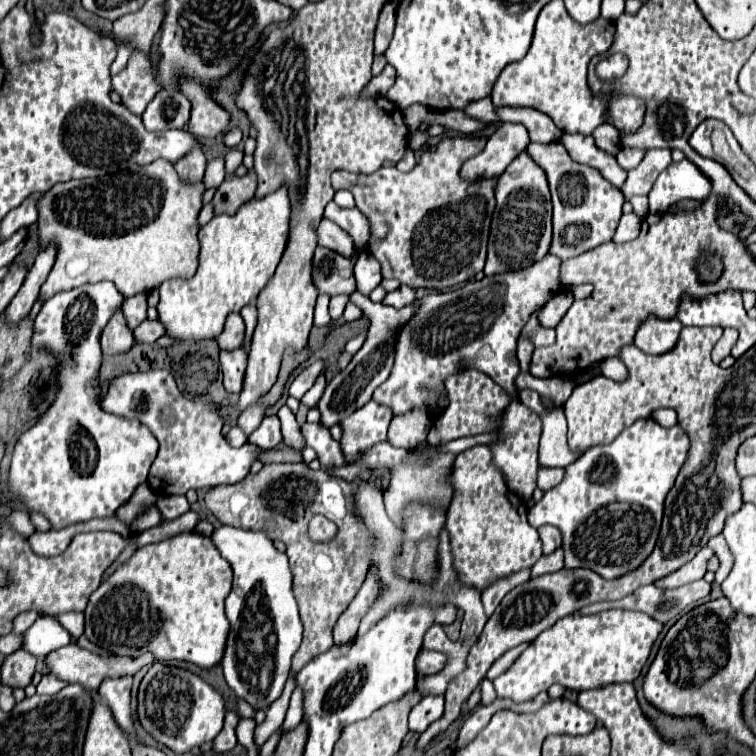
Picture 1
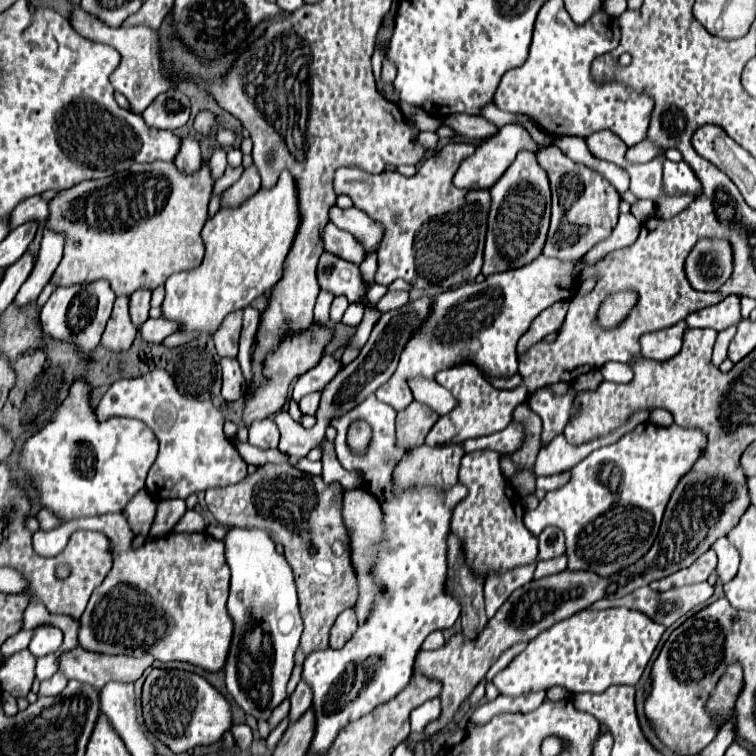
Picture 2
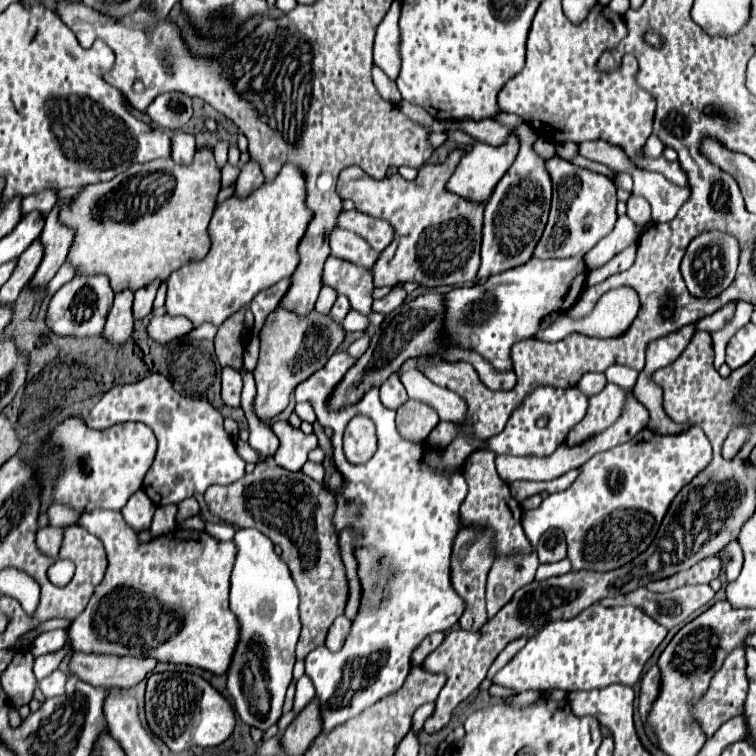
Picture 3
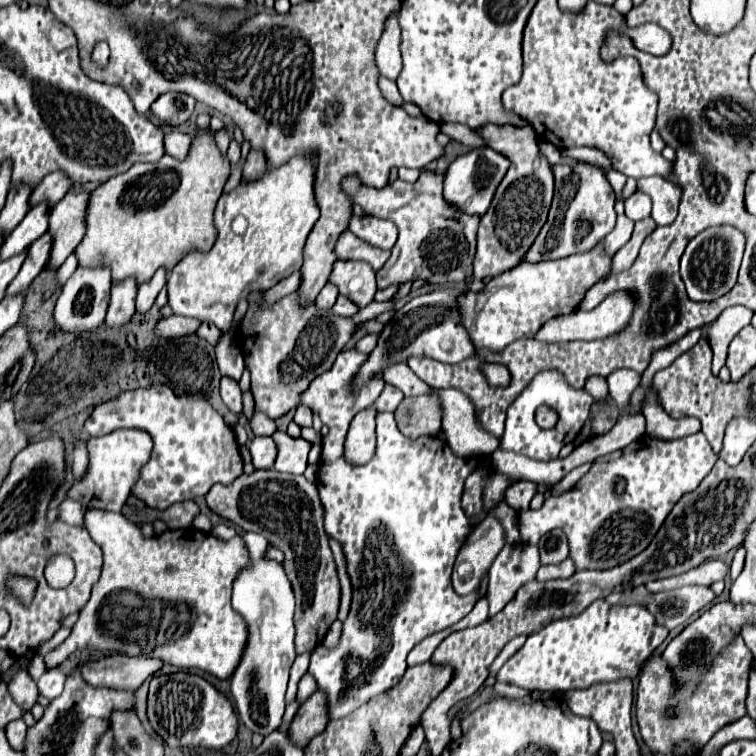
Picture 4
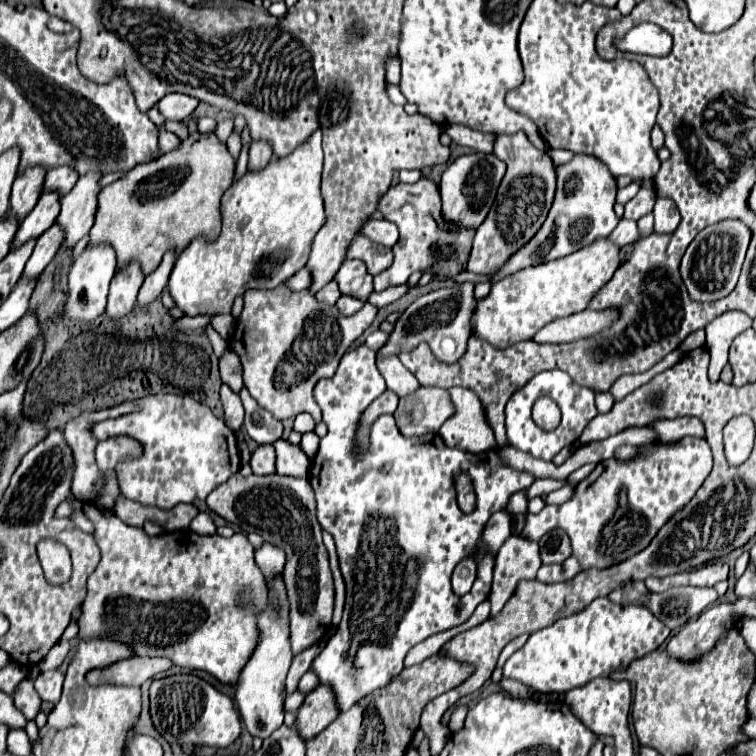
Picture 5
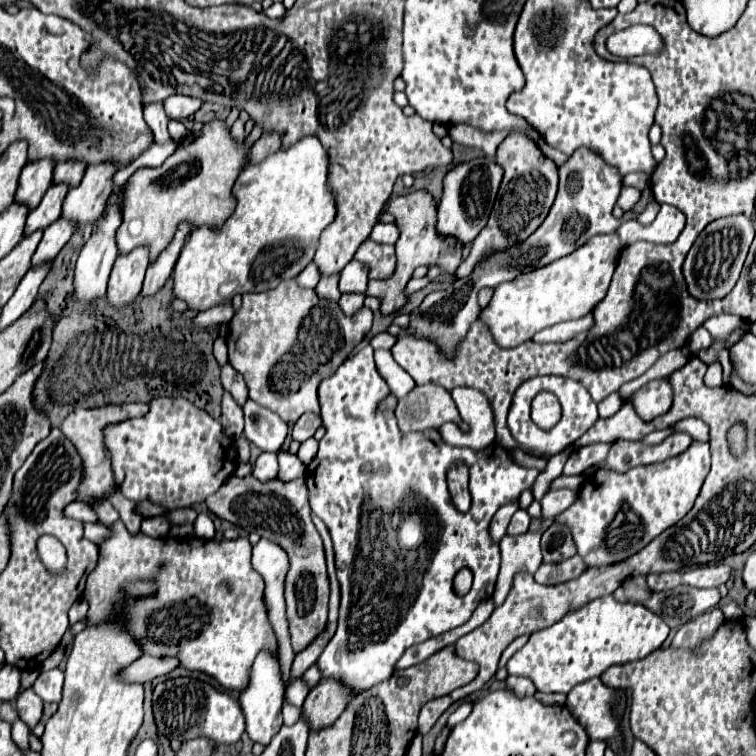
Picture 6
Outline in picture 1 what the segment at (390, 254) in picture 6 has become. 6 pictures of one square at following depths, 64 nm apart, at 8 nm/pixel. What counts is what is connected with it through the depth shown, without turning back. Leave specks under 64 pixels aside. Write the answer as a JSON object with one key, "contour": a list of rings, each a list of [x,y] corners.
{"contour":[[[322,220],[320,228],[316,230],[318,234],[318,244],[324,248],[330,248],[346,258],[356,254],[356,246],[352,242],[352,236],[348,236],[348,232],[344,232],[340,226],[336,226],[332,220]]]}

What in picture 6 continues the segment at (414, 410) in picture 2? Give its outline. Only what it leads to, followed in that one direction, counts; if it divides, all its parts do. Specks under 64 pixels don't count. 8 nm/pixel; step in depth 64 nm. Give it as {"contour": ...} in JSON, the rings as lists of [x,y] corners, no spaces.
{"contour":[[[438,384],[416,386],[408,396],[404,396],[404,398],[398,400],[398,408],[396,408],[396,418],[398,418],[398,424],[400,424],[402,432],[440,428],[444,422],[456,420],[456,416],[458,416],[458,412],[456,412],[452,396],[448,394],[448,390],[444,390]]]}

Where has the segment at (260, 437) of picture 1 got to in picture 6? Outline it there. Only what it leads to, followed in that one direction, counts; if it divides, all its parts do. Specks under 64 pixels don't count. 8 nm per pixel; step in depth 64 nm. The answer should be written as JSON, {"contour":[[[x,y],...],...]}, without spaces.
{"contour":[[[262,452],[260,458],[256,460],[256,466],[254,466],[254,472],[252,472],[260,482],[268,482],[268,480],[274,480],[278,476],[278,460],[276,460],[276,454],[272,452]]]}

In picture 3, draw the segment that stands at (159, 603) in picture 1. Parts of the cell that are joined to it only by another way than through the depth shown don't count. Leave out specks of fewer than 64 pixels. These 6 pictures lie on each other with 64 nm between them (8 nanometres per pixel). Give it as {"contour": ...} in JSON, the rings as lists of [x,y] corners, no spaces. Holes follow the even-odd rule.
{"contour":[[[88,512],[82,514],[78,524],[82,528],[86,526],[86,530],[104,544],[108,568],[104,580],[94,588],[86,610],[72,622],[68,630],[70,648],[74,652],[92,654],[130,654],[136,658],[152,656],[158,662],[196,666],[216,676],[226,674],[240,638],[240,624],[228,606],[230,572],[236,558],[236,544],[232,540],[220,542],[208,532],[188,532],[182,528],[142,544],[138,534],[124,522],[120,512]],[[48,526],[48,528],[42,528],[38,532],[38,548],[56,558],[58,556],[58,548],[60,548],[60,536],[62,536],[62,528],[54,528],[54,526]]]}

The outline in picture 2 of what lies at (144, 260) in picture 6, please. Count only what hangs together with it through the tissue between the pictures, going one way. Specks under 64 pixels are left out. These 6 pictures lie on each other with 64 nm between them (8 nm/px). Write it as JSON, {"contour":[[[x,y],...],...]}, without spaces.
{"contour":[[[118,296],[114,302],[112,316],[106,324],[106,330],[102,334],[102,346],[112,350],[112,352],[122,352],[132,346],[132,340],[138,332],[138,328],[130,322],[128,314],[128,296]]]}

